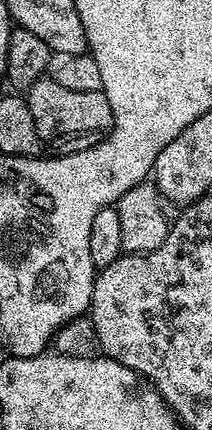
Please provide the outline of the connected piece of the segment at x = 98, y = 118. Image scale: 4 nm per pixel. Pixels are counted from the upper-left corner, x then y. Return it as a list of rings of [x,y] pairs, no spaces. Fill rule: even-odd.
[[[42,79],[29,86],[27,100],[31,119],[35,119],[35,131],[45,143],[69,141],[72,137],[82,137],[85,140],[82,142],[89,143],[113,127],[111,103],[107,103],[107,95],[100,89],[71,91],[71,87],[63,87],[58,81]]]

